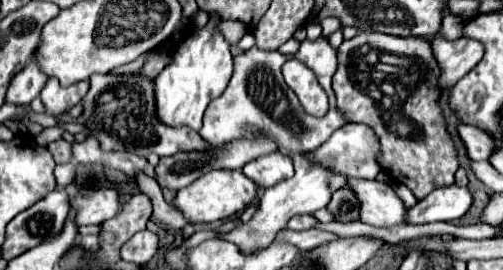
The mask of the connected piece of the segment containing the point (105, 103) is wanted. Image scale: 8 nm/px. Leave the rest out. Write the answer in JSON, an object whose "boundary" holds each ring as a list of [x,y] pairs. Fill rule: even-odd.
{"boundary":[[[93,74],[91,88],[85,94],[83,114],[87,138],[97,138],[103,152],[107,150],[139,150],[141,156],[171,156],[177,152],[205,150],[209,144],[187,126],[167,126],[159,122],[155,110],[155,84],[143,74]]]}

